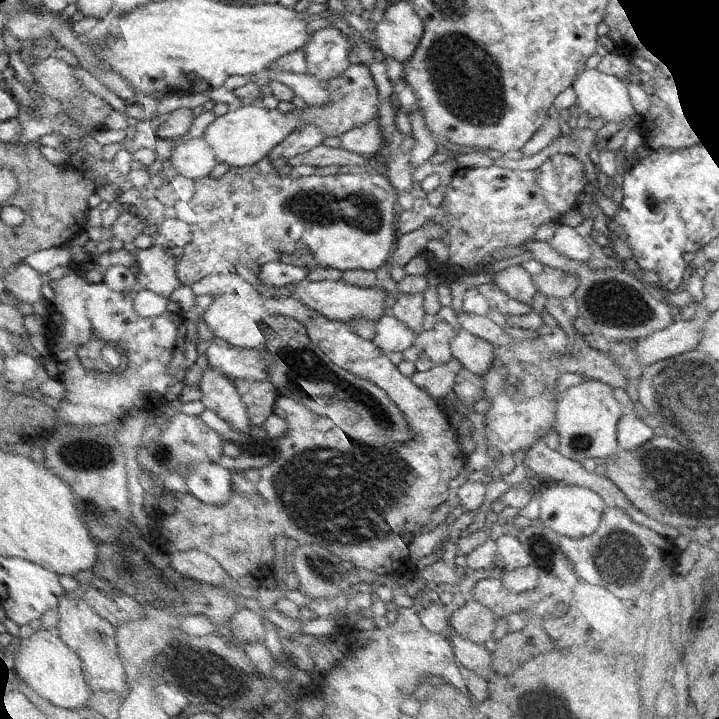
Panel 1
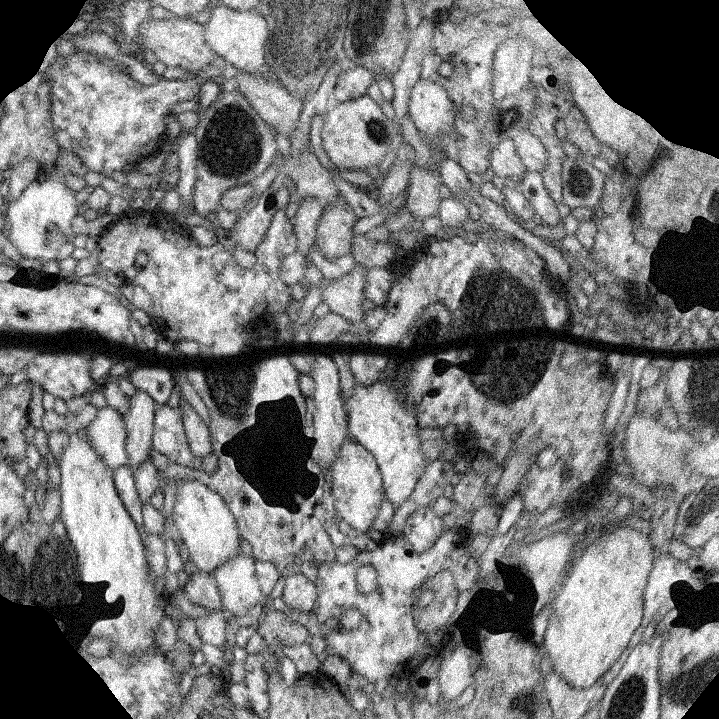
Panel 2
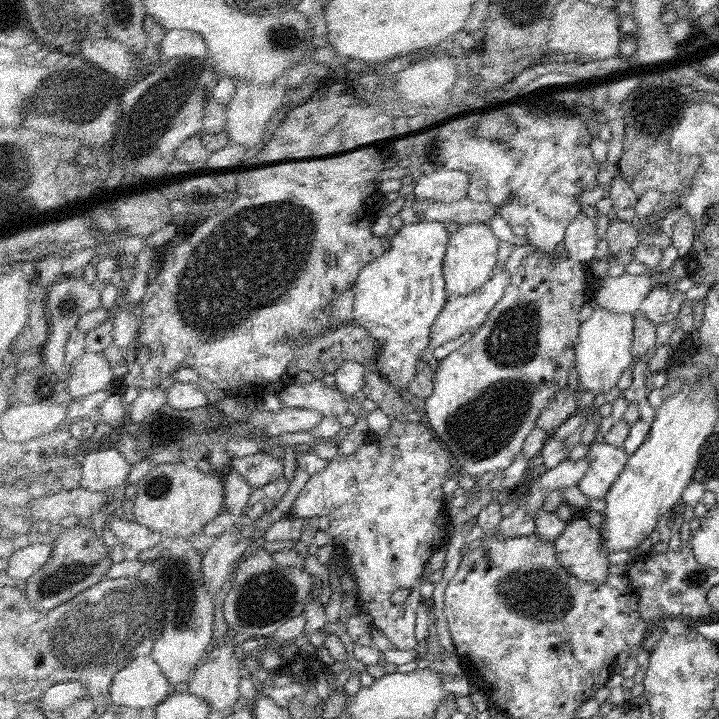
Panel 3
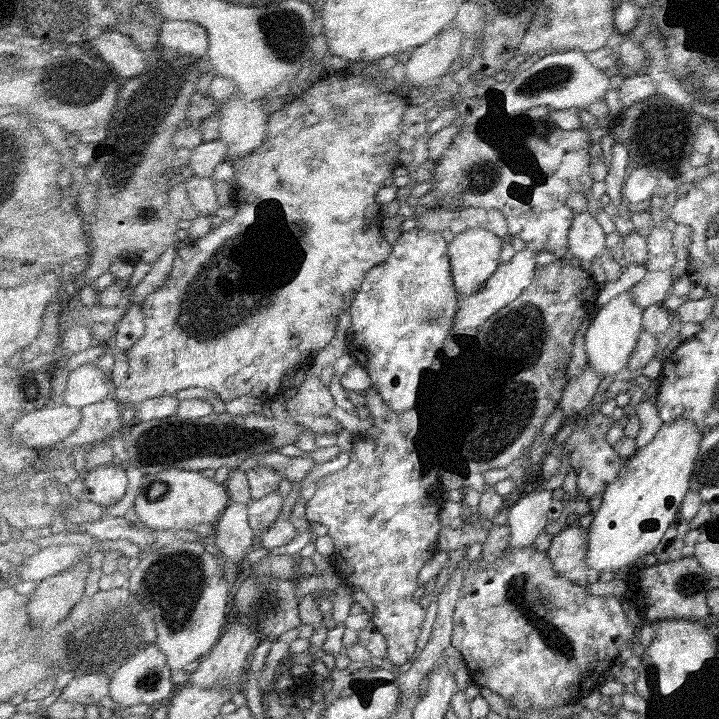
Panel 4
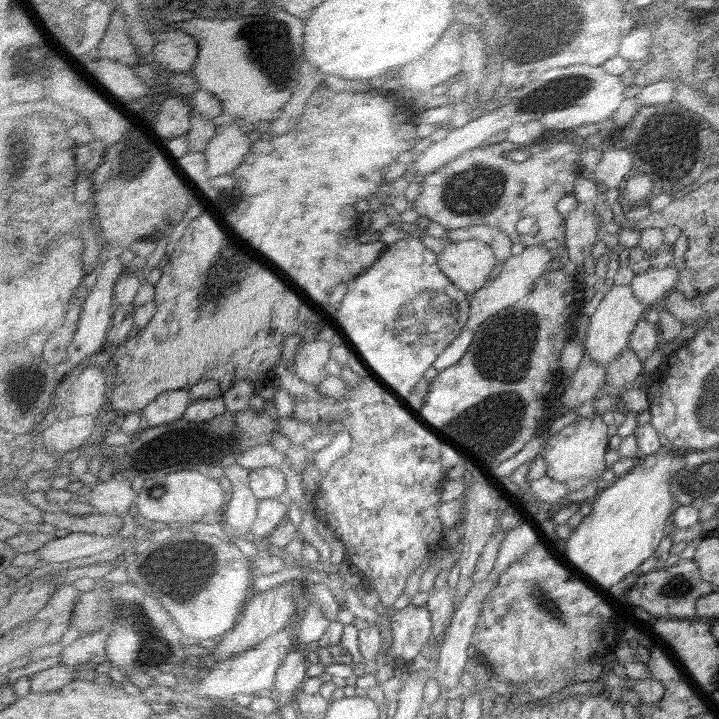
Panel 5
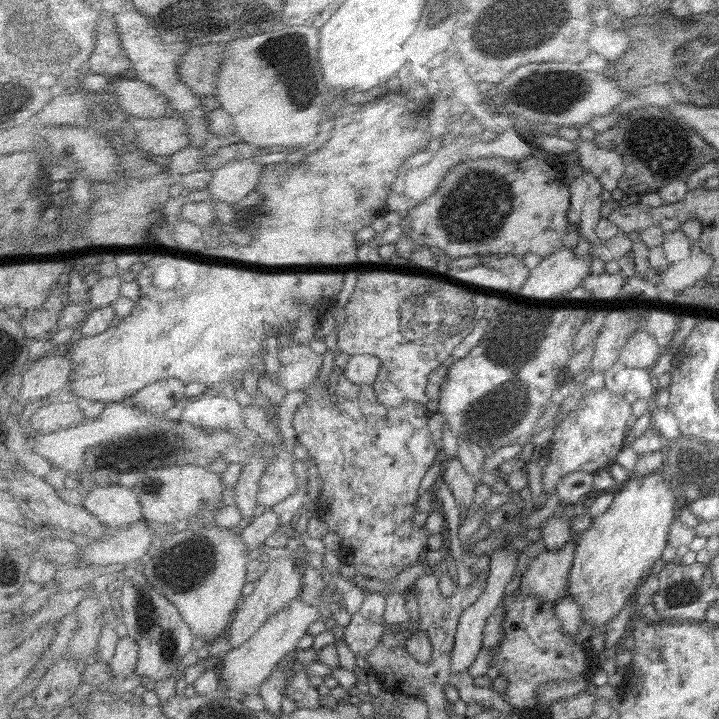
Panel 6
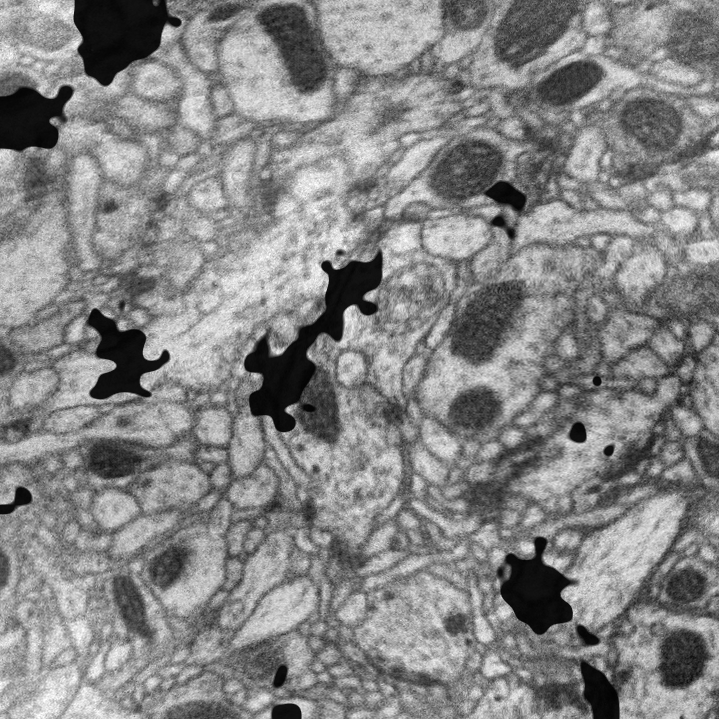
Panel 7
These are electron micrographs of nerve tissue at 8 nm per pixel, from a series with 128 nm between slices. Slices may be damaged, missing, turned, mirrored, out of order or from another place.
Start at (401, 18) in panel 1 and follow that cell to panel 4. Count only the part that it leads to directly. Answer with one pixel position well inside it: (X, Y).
(569, 552)

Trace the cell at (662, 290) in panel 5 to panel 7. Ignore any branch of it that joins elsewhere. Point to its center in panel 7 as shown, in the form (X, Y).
(703, 252)

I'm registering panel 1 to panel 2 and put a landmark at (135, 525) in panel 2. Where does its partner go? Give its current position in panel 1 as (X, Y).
(252, 70)

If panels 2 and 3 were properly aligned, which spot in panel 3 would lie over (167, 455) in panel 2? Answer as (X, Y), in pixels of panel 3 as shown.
(584, 428)

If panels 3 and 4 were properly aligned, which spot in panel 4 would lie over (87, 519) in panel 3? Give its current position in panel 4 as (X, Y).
(88, 524)

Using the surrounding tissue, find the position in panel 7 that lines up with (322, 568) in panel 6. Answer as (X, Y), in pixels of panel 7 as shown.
(309, 565)

